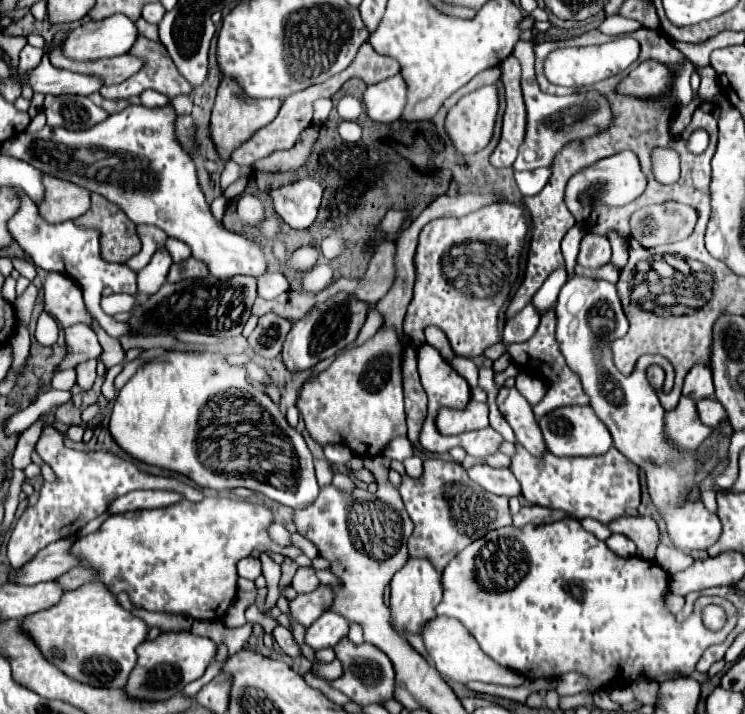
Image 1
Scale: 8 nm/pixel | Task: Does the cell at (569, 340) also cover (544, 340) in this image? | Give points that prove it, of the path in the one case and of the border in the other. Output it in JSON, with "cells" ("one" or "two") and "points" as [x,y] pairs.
{"cells":"two","points":[[555,305],[557,343],[560,345],[560,350],[568,366],[580,377],[584,392],[589,397],[589,405]]}

